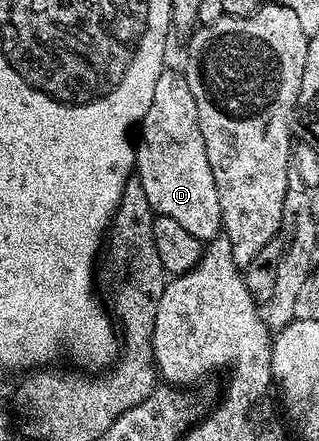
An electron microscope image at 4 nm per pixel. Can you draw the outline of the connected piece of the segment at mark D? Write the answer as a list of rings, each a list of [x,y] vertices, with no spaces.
[[[165,70],[154,85],[154,99],[150,102],[150,110],[146,110],[144,119],[138,125],[140,141],[135,141],[136,167],[135,175],[142,182],[142,190],[146,190],[146,198],[152,211],[157,216],[174,218],[189,234],[194,234],[202,242],[212,240],[221,235],[220,207],[218,206],[218,190],[214,186],[214,174],[210,170],[210,158],[206,158],[206,142],[202,142],[202,126],[198,126],[198,106],[194,106],[194,94],[190,94],[190,86],[186,82],[183,71]]]

